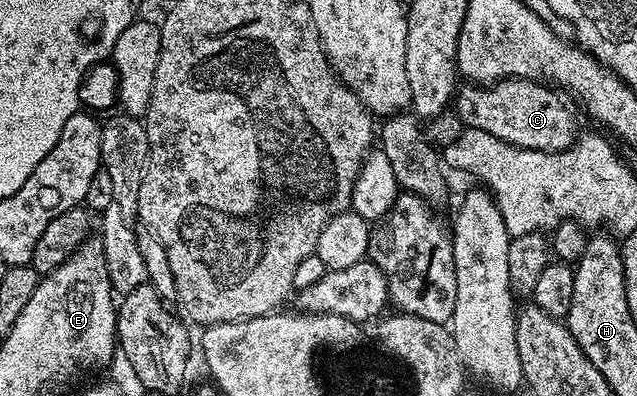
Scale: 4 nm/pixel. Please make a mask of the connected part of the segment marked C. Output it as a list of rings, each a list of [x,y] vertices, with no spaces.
[[[510,77],[507,81],[495,81],[489,87],[475,87],[470,83],[463,86],[457,90],[452,108],[465,128],[491,133],[504,143],[521,149],[546,153],[558,153],[574,144],[574,117],[566,110],[565,103],[549,89],[549,84],[528,81],[525,77]]]

